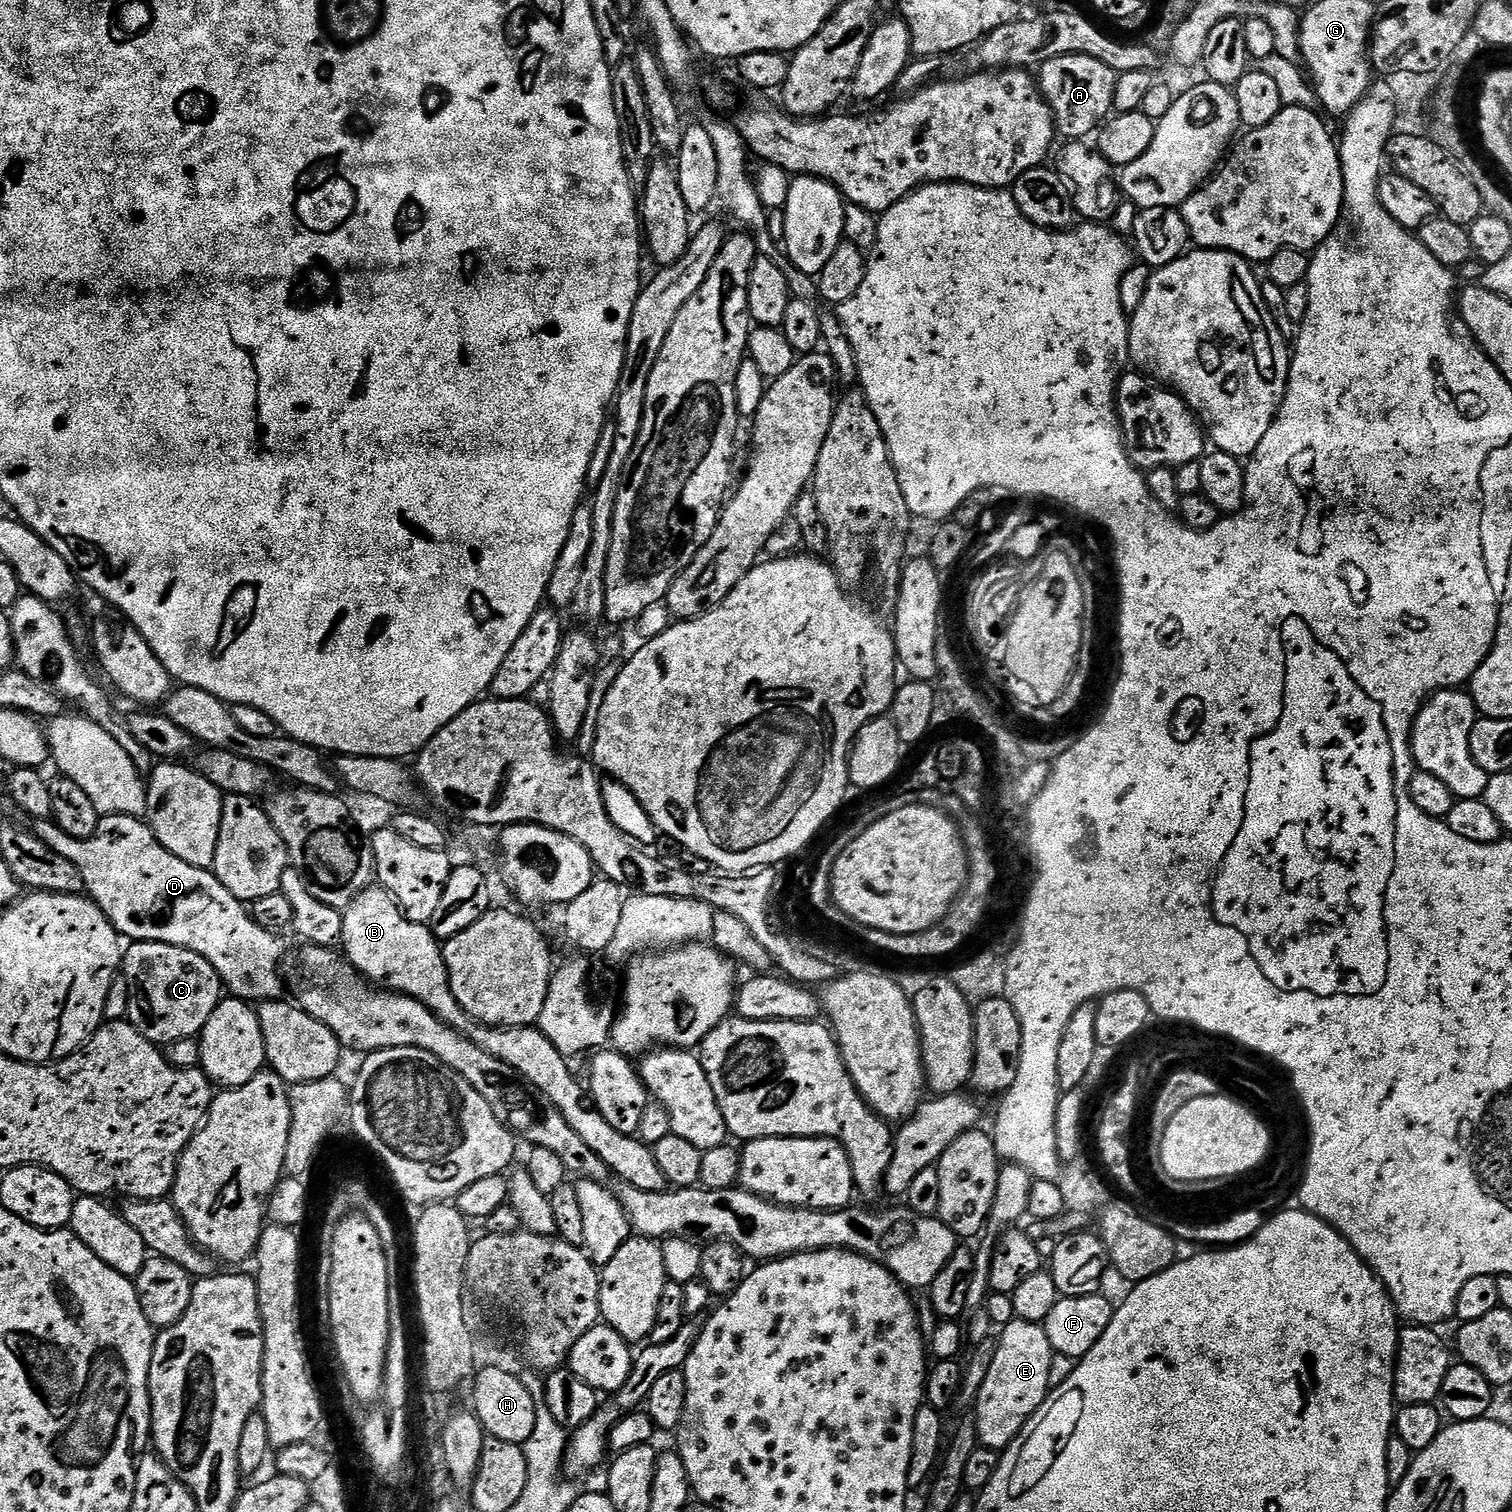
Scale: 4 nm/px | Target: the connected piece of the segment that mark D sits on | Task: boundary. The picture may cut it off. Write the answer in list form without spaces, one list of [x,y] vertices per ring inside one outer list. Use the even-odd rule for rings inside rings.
[[[104,816],[98,830],[90,838],[70,838],[66,830],[56,825],[56,821],[37,820],[34,824],[36,836],[54,854],[62,854],[62,858],[70,858],[74,866],[78,866],[78,874],[82,874],[84,892],[106,914],[121,937],[132,942],[149,940],[159,944],[169,944],[197,952],[220,976],[221,985],[228,988],[233,997],[245,1002],[263,1002],[279,1000],[285,995],[284,980],[280,977],[280,963],[284,960],[284,944],[275,932],[267,932],[258,922],[252,920],[251,911],[245,901],[240,900],[216,877],[215,871],[190,866],[190,862],[182,862],[152,833],[152,828],[138,816]]]

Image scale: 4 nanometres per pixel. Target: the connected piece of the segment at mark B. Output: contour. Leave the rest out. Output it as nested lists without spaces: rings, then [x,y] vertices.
[[[370,886],[358,894],[358,898],[343,909],[343,913],[342,952],[365,980],[422,1002],[422,1006],[429,1008],[439,1020],[482,1046],[486,1054],[494,1054],[494,1058],[514,1066],[521,1081],[529,1080],[535,1091],[554,1102],[562,1118],[570,1122],[570,1130],[574,1130],[574,1134],[578,1134],[578,1138],[582,1138],[582,1142],[586,1142],[586,1146],[598,1154],[598,1158],[602,1158],[609,1173],[617,1176],[617,1181],[647,1192],[663,1192],[669,1187],[666,1174],[662,1174],[651,1147],[636,1136],[618,1134],[618,1130],[614,1130],[614,1126],[602,1118],[586,1095],[585,1085],[581,1081],[579,1084],[575,1074],[568,1069],[569,1061],[556,1049],[554,1042],[540,1032],[539,1027],[492,1028],[488,1024],[476,1023],[473,1016],[462,1010],[450,986],[441,941],[437,940],[429,925],[407,920],[394,897],[379,886]]]

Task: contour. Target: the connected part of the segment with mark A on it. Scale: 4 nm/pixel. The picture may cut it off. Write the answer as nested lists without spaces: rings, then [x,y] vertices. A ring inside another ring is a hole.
[[[1063,56],[1040,65],[1040,93],[1054,114],[1057,133],[1065,141],[1083,141],[1109,119],[1113,111],[1116,77],[1117,73],[1110,66],[1089,56]]]

